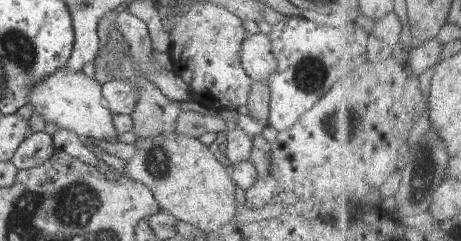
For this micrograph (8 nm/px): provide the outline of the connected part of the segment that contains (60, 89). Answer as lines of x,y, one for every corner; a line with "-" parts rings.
60,68
44,80
36,82
32,86
32,92
28,94
28,104
32,106
34,114
42,116
45,122
52,122
58,128
68,130
79,138
88,137
98,140
116,140
116,128
113,124
113,115
107,108
101,94
101,85
95,78
86,76
80,70
68,70

